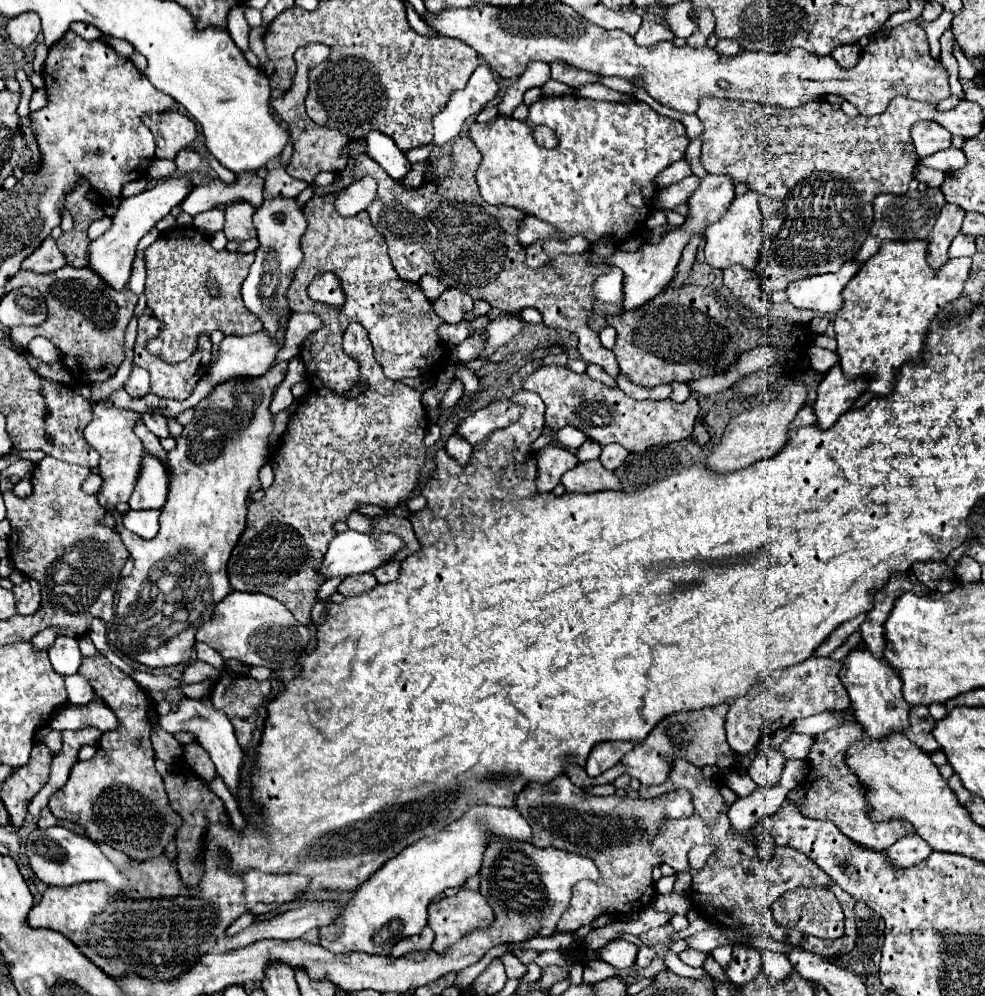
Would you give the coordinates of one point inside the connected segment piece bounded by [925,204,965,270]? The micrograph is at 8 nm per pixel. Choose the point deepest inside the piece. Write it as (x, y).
(948, 224)

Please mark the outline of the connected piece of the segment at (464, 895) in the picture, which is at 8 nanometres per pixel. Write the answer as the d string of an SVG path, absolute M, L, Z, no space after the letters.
M461 888L455 896L429 904L429 928L435 932L431 948L435 952L443 952L475 928L487 928L491 920L493 910L483 896Z

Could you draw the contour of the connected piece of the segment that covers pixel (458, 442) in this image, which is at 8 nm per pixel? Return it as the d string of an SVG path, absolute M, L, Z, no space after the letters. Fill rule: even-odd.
M453 432L453 436L447 440L447 454L455 458L459 464L467 464L471 460L471 452L473 446L467 444L467 440L463 440L457 432Z

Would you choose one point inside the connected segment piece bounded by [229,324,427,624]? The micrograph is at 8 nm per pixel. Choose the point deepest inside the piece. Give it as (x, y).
(336, 452)

